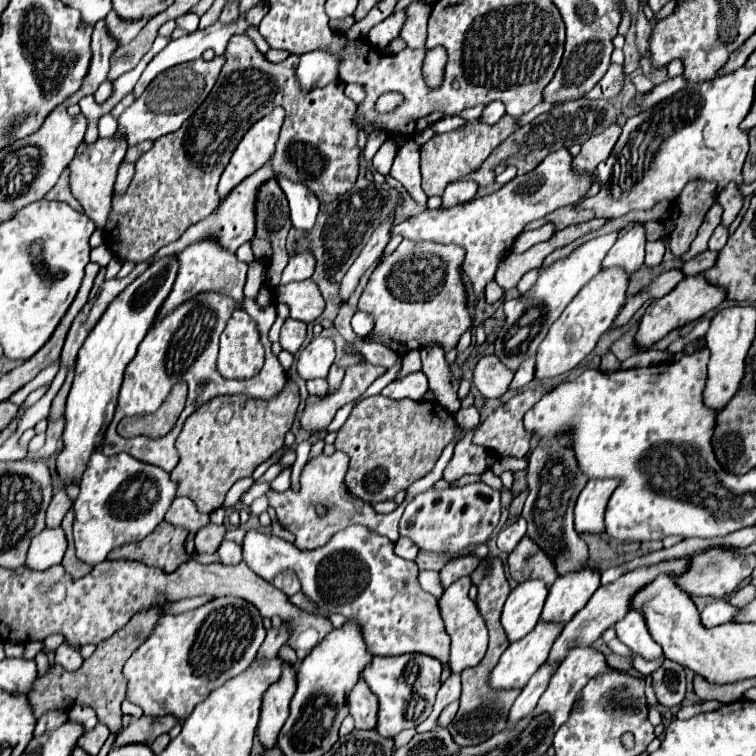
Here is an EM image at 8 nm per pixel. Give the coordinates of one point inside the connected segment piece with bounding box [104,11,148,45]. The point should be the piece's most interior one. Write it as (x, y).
(123, 31)

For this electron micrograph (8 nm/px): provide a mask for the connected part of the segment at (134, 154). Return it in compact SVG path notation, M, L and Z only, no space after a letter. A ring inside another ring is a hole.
M144 141L144 143L138 143L138 145L130 147L130 149L126 151L126 157L124 157L124 161L136 163L136 161L138 161L138 157L140 157L144 151L148 151L150 147L152 147L152 143L150 143L150 141Z

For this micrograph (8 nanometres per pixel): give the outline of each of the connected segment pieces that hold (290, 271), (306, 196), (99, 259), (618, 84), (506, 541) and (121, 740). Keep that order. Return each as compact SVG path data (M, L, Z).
M298 253L294 255L284 273L282 273L282 279L280 279L280 285L286 285L286 283L292 283L292 281L304 281L304 279L310 279L314 273L314 257L310 253Z
M278 177L278 183L280 183L282 191L288 197L292 225L296 229L310 231L314 227L314 223L316 223L316 215L318 215L318 207L320 207L316 195L310 193L308 189L304 189L304 185L292 183L286 177Z
M98 245L98 247L94 247L92 253L90 253L90 261L98 263L98 265L102 265L102 267L106 267L112 257L114 257L114 253L112 253L112 249L110 249L108 245Z
M612 63L608 73L600 79L600 85L596 85L596 89L592 89L592 93L588 95L588 99L612 99L622 91L624 79L626 79L624 65Z
M518 519L514 523L514 527L508 525L506 529L500 531L500 535L498 535L498 549L500 549L500 553L510 553L522 537L524 537L524 519Z
M172 713L162 715L162 717L142 715L140 719L134 719L132 725L128 729L124 729L124 733L118 735L114 745L126 745L126 743L146 743L146 745L152 745L152 741L158 735L168 733L176 723L178 723L178 717L174 717Z

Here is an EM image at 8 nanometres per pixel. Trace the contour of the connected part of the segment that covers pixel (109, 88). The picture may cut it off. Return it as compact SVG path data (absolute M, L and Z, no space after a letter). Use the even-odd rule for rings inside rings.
M104 81L100 87L98 87L98 91L94 93L94 99L96 99L96 103L106 103L110 97L112 97L112 93L114 93L114 83L112 81Z

